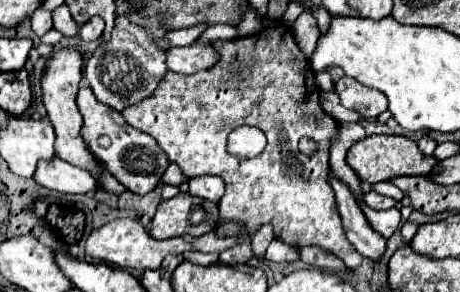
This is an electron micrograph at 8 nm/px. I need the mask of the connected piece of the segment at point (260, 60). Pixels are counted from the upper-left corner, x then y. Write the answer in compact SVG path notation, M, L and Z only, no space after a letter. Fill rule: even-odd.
M278 27L274 31L260 31L252 37L240 37L234 41L214 41L214 47L220 53L220 63L216 67L194 75L178 75L170 71L160 81L156 93L150 99L140 101L138 105L126 107L122 111L126 123L132 125L134 129L152 135L162 147L162 151L168 155L168 159L176 163L186 177L200 177L200 175L222 177L226 193L220 201L220 223L238 221L244 225L246 235L218 239L216 231L210 231L202 237L196 237L194 247L202 253L222 253L240 241L250 241L260 225L270 223L274 227L274 235L286 241L288 245L292 247L318 245L340 257L346 267L356 269L364 257L346 239L334 191L328 185L328 149L330 149L328 137L332 137L338 131L338 125L320 107L318 101L320 89L314 83L314 73L304 53L298 49L294 35L286 27ZM240 125L254 125L264 131L268 145L258 157L238 161L238 157L228 153L226 149L228 135ZM302 137L316 141L318 153L314 155L300 153L298 141Z

